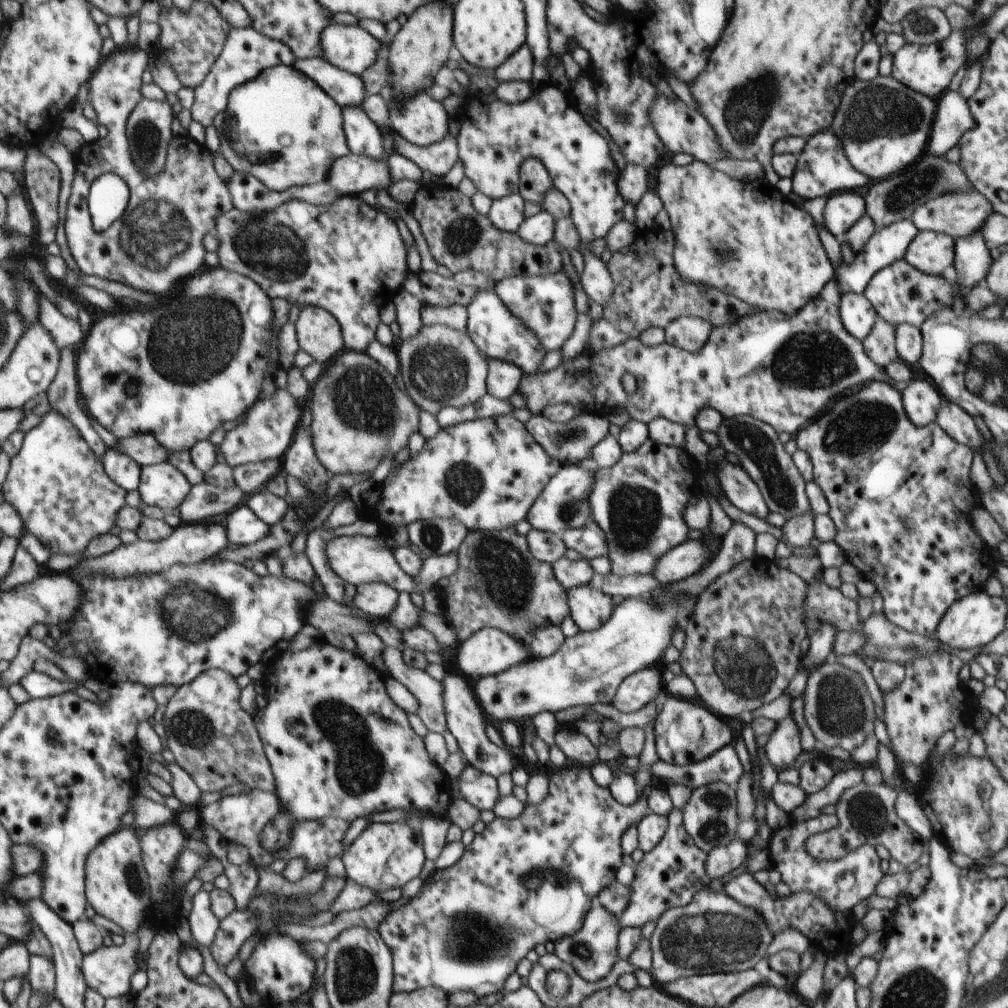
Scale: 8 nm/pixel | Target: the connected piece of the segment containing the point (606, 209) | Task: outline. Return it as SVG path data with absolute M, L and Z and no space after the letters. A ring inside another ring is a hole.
M545 84L537 89L537 92L534 93L528 101L524 101L523 103L514 103L510 104L500 100L500 97L495 93L495 90L492 91L484 91L478 92L477 94L472 94L470 91L467 92L466 96L464 96L459 112L457 114L457 120L463 123L460 126L459 134L457 136L458 143L458 154L459 159L463 162L464 174L470 180L472 180L473 184L476 186L477 190L482 192L482 194L486 194L492 200L502 198L503 196L511 195L512 193L518 192L518 179L517 179L517 167L518 164L522 164L522 161L525 159L535 158L544 165L544 168L548 171L550 178L553 180L554 188L558 189L566 198L568 202L571 204L571 219L574 221L576 225L577 231L581 236L581 248L580 253L583 255L584 259L584 274L580 279L582 283L582 288L584 292L587 294L589 300L593 300L593 302L600 303L604 306L607 303L607 300L610 298L612 294L614 285L612 277L608 272L607 265L605 265L600 257L594 256L588 249L587 244L594 239L604 239L608 234L608 231L617 223L623 219L623 211L625 206L625 200L622 198L622 195L618 192L617 189L617 180L619 179L620 170L614 160L610 155L610 146L608 146L608 142L602 135L600 135L596 130L592 129L592 126L586 122L584 116L581 115L581 112L578 108L575 107L575 104L570 99L570 94L568 92L564 92L560 87L557 87L554 84Z

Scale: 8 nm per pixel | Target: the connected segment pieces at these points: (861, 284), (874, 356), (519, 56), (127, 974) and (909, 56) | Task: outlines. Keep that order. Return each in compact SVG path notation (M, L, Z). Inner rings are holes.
M902 219L894 224L881 228L868 239L865 247L855 254L853 264L847 265L843 260L838 269L835 269L835 278L839 284L842 294L856 293L863 294L866 285L870 279L883 268L890 266L897 260L905 258L906 251L913 238L920 232L919 228L913 223L913 220Z
M878 316L869 335L862 341L866 354L879 367L884 368L890 361L899 358L895 341L895 327Z
M524 43L511 54L492 75L499 81L531 81L533 78L535 58L531 48Z
M130 933L121 945L102 946L93 953L83 955L83 975L88 988L96 989L105 999L121 997L131 993L131 978L139 969L138 948L140 939L136 933Z
M969 28L962 33L952 31L946 40L936 44L921 45L907 42L898 52L893 53L891 75L904 86L922 93L928 98L934 98L934 100L940 98L944 91L948 90L956 71L967 64L965 44L967 43L967 36L973 32Z

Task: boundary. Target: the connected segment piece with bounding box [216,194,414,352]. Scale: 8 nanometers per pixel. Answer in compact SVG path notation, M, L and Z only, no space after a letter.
M344 195L328 206L314 206L304 201L291 201L281 204L276 210L261 213L245 213L238 210L235 206L231 211L225 212L216 219L216 232L220 239L220 248L217 254L220 257L220 266L228 268L232 272L240 272L252 280L256 280L256 284L260 284L260 288L269 296L270 299L281 298L296 304L303 308L307 306L322 307L331 315L337 318L338 324L341 326L342 336L344 339L345 350L366 352L368 344L375 340L375 334L378 325L381 323L380 309L383 305L394 300L394 296L402 288L402 284L406 282L406 278L410 273L407 261L407 246L400 234L396 222L386 216L381 210L380 205L372 206L364 202L359 196Z

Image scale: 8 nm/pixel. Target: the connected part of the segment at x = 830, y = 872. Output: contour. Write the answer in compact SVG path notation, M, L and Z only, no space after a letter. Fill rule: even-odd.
M822 814L808 821L792 821L784 828L778 828L771 833L768 843L772 866L782 875L782 882L790 886L792 893L810 891L819 896L821 901L836 912L848 912L855 904L871 897L878 886L882 876L880 858L875 847L868 843L848 853L835 861L816 860L808 854L805 842L812 835L833 829L839 824L836 815Z

